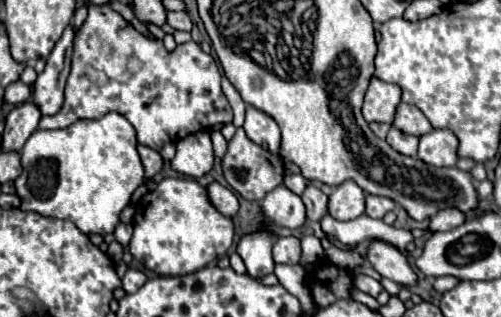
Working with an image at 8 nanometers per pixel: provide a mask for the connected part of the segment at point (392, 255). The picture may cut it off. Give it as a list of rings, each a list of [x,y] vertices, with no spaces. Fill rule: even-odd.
[[[375,240],[369,250],[367,250],[371,266],[383,276],[399,286],[415,286],[417,284],[417,274],[409,266],[405,254],[401,254],[393,244]]]

